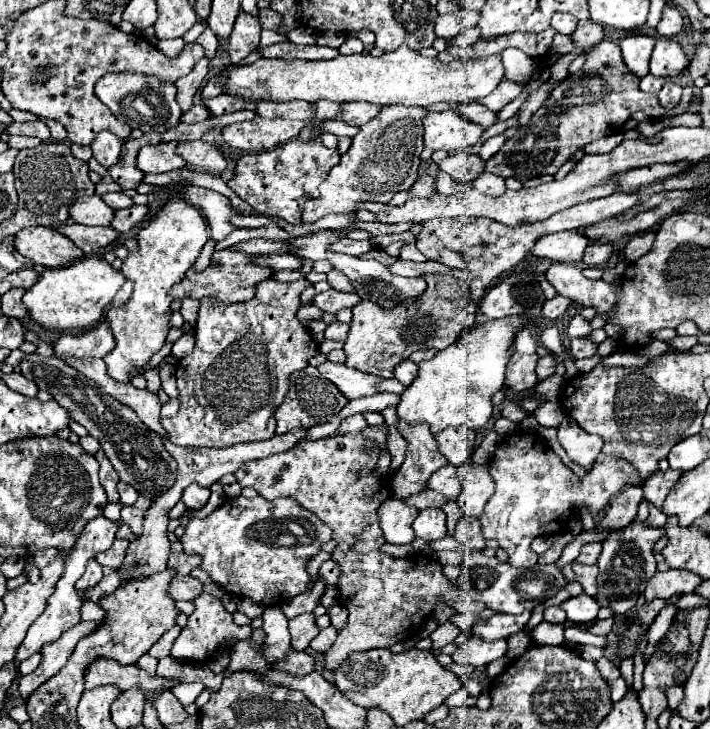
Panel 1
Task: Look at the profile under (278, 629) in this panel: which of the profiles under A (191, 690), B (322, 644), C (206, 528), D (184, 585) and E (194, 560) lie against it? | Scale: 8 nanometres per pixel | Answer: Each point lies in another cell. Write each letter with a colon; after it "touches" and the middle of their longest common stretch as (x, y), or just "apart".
A: apart
B: apart
C: touches (273, 605)
D: apart
E: apart

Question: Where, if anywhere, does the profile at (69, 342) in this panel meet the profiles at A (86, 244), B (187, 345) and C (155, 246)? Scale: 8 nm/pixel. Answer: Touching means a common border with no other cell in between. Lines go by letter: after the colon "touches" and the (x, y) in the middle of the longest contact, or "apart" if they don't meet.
A: apart
B: apart
C: touches (112, 336)

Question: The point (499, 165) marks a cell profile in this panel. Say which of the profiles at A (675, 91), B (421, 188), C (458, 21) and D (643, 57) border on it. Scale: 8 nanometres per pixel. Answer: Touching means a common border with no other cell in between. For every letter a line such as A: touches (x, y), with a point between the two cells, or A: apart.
A: touches (661, 103)
B: apart
C: apart
D: touches (625, 63)

